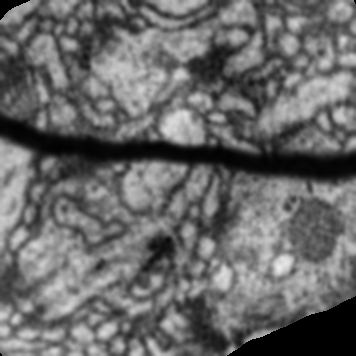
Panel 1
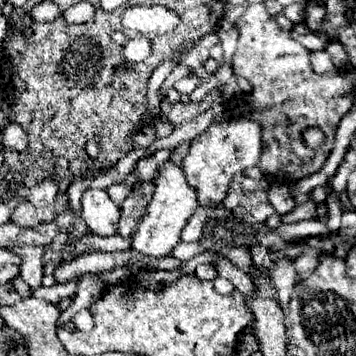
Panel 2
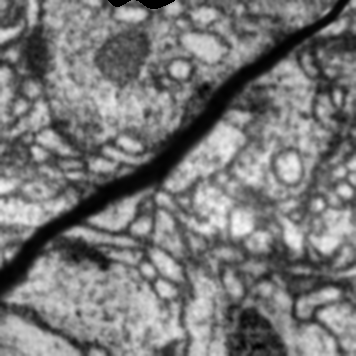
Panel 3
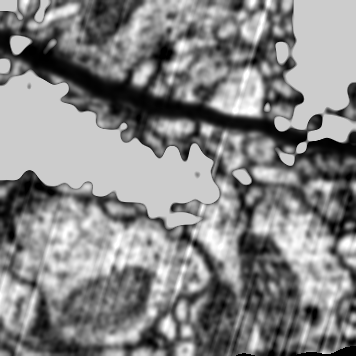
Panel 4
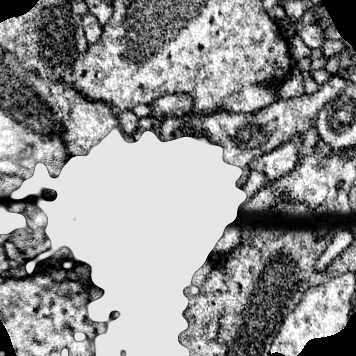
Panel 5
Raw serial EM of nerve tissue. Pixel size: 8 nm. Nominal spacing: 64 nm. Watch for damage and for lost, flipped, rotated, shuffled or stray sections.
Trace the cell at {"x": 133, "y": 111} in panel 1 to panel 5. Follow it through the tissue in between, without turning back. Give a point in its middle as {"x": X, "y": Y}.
{"x": 176, "y": 22}

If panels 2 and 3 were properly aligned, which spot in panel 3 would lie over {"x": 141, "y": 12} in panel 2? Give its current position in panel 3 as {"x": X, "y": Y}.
{"x": 193, "y": 32}

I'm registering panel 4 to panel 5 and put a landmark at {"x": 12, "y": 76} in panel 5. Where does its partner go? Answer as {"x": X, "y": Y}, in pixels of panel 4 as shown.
{"x": 269, "y": 296}

